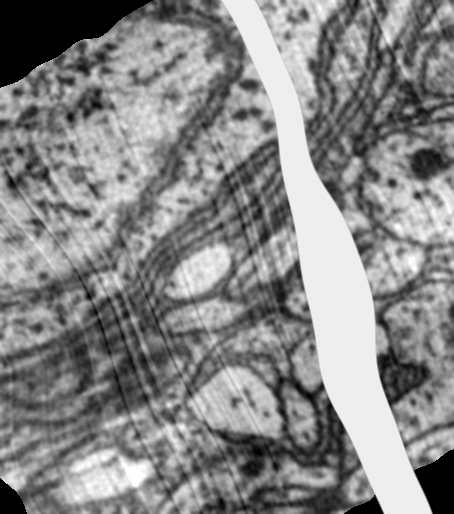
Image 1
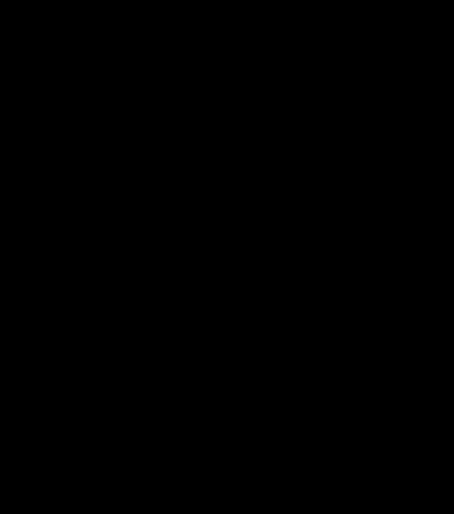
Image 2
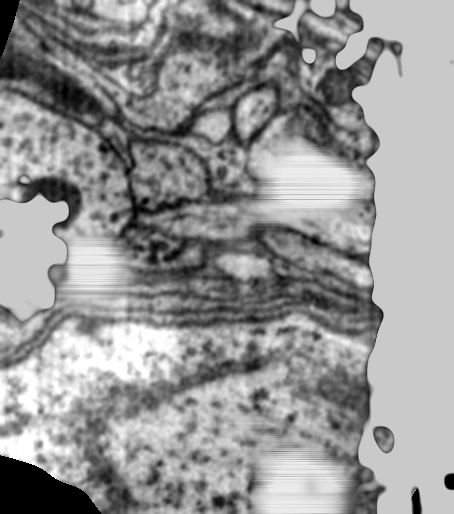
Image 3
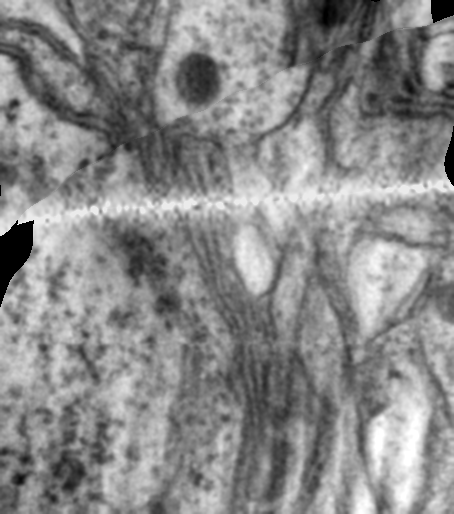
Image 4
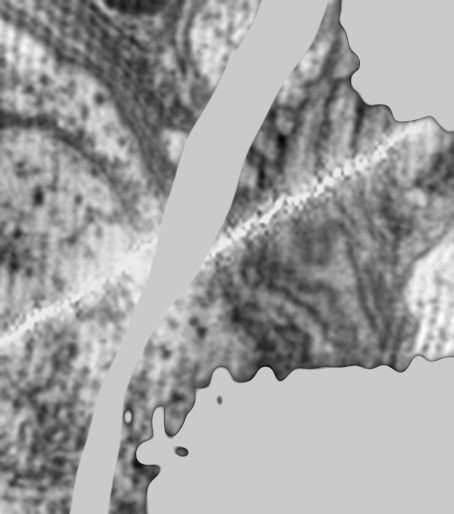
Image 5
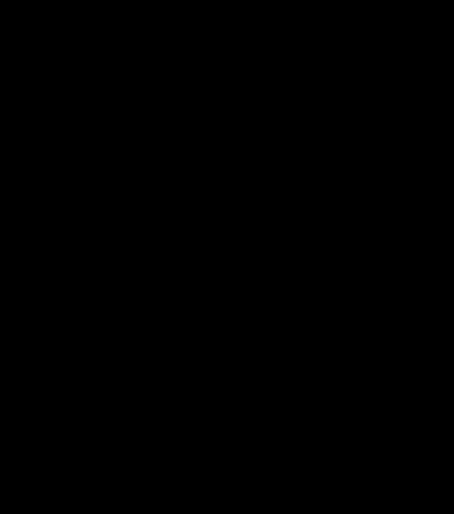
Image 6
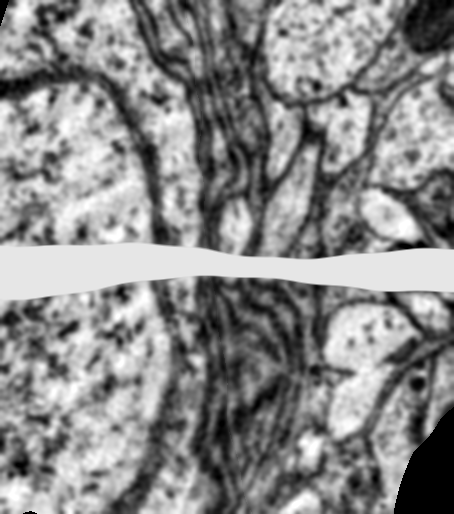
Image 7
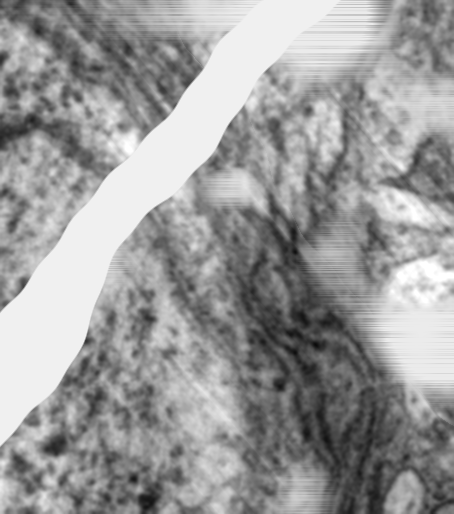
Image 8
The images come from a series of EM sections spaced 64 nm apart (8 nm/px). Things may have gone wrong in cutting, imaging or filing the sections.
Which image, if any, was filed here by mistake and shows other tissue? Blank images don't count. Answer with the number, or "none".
none

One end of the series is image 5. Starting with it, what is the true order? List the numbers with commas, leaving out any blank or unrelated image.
5, 8, 7, 1, 4, 3

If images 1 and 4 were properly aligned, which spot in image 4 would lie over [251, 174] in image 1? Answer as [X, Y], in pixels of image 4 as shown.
[166, 183]

